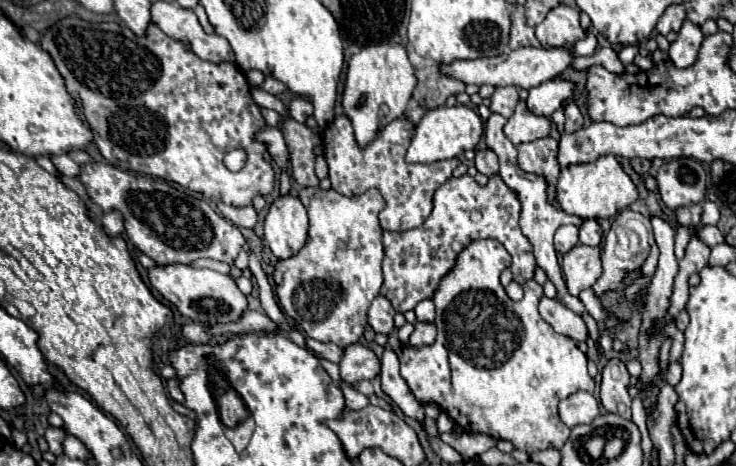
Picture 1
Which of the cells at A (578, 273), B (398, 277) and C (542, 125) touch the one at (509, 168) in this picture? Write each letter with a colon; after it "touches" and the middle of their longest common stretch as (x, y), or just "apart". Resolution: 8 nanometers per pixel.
A: touches (565, 284)
B: touches (519, 217)
C: touches (506, 136)

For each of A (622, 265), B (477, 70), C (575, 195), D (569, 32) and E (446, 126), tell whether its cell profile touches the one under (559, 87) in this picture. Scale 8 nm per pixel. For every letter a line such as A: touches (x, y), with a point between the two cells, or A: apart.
A: apart
B: touches (541, 83)
C: apart
D: apart
E: apart

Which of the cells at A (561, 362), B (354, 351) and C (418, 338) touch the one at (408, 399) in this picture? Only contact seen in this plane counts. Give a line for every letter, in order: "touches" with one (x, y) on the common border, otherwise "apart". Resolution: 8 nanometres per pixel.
A: touches (406, 382)
B: touches (380, 367)
C: apart

